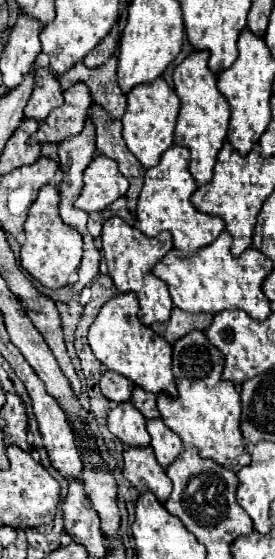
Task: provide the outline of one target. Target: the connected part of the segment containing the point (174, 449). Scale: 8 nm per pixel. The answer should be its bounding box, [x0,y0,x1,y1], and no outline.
[146,418,184,468]

